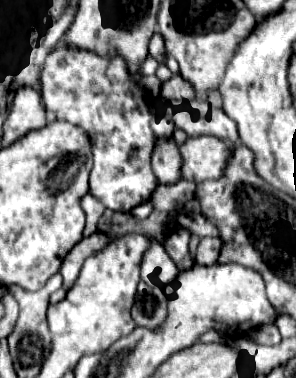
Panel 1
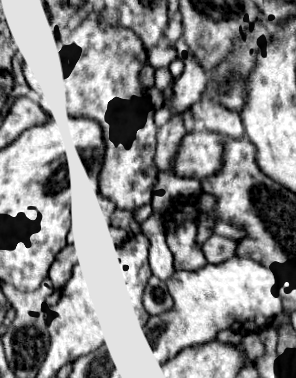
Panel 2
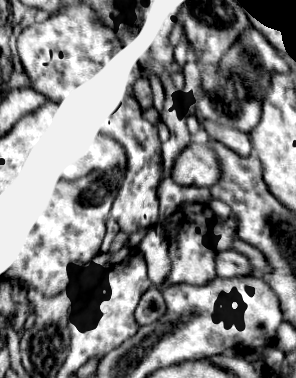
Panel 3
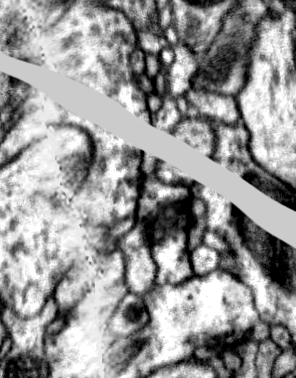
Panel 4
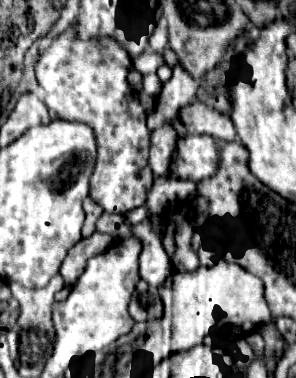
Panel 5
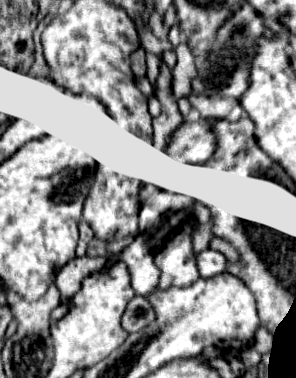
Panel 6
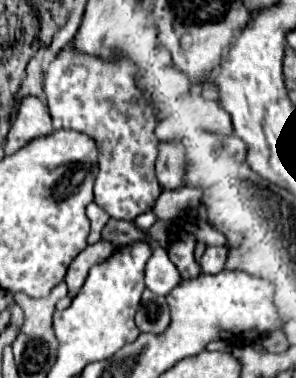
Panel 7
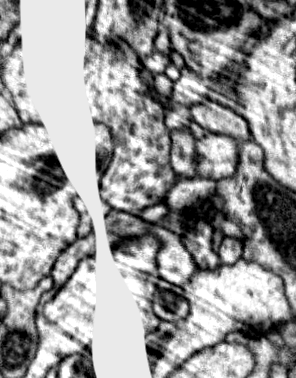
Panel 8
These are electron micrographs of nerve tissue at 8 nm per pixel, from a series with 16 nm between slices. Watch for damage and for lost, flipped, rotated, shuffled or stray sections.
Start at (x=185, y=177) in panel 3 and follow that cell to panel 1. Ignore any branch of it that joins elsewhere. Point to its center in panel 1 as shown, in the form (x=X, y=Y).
(x=203, y=158)

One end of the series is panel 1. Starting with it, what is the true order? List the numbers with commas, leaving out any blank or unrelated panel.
1, 7, 8, 5, 2, 4, 6, 3

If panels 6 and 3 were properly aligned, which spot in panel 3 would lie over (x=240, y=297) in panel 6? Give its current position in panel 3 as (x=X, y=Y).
(x=263, y=299)

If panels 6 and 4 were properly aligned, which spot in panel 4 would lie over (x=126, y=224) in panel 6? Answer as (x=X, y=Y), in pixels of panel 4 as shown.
(x=125, y=209)

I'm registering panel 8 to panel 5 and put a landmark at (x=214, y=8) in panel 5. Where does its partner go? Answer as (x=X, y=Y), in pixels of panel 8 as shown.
(x=219, y=8)

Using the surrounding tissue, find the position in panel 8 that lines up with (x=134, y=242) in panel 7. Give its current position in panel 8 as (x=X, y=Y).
(x=140, y=233)

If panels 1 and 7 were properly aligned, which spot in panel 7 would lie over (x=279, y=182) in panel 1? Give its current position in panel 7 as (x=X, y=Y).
(x=274, y=174)

